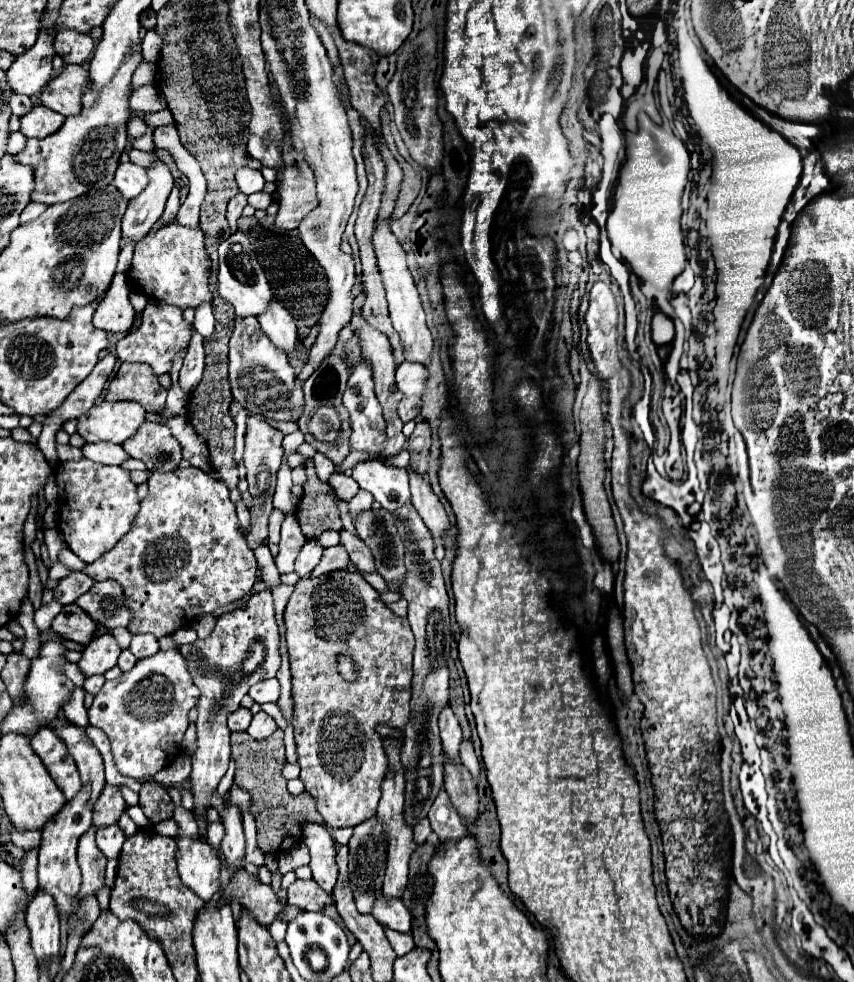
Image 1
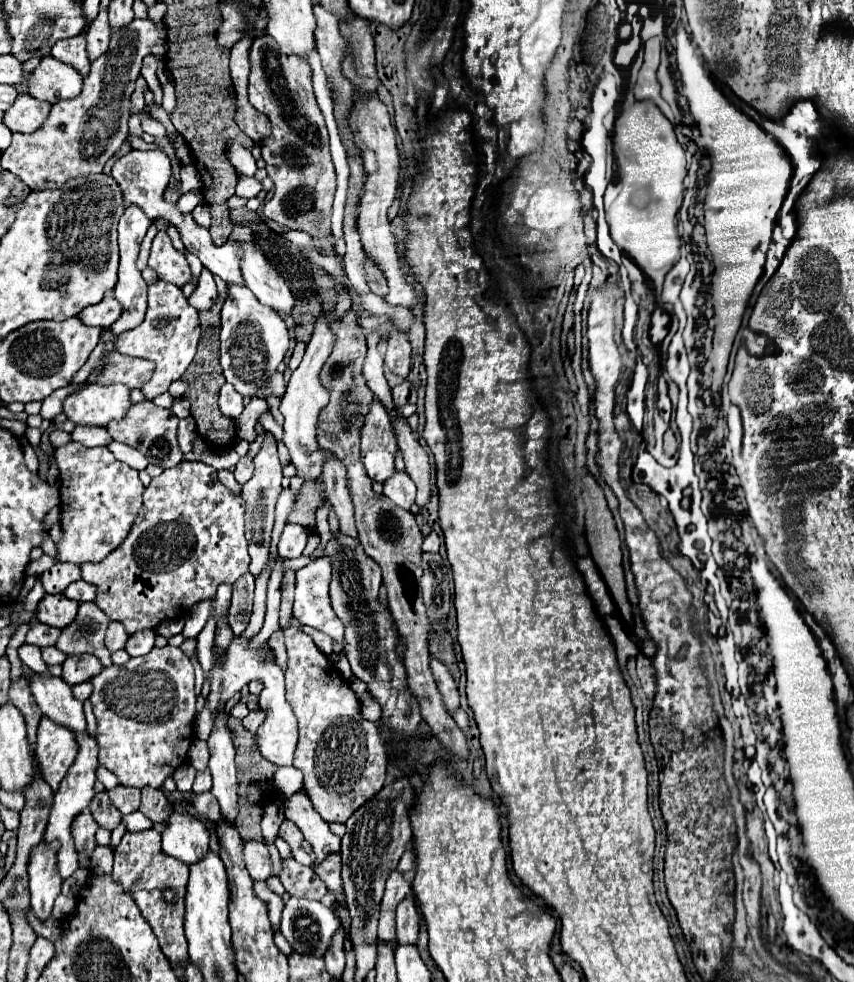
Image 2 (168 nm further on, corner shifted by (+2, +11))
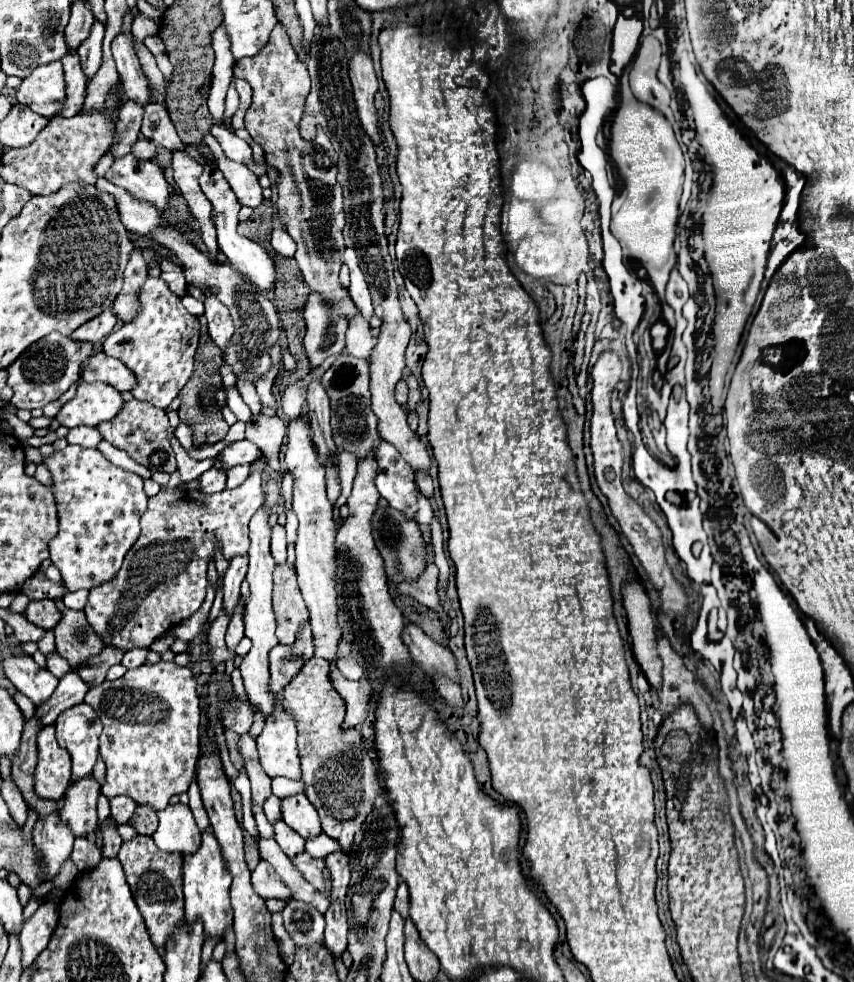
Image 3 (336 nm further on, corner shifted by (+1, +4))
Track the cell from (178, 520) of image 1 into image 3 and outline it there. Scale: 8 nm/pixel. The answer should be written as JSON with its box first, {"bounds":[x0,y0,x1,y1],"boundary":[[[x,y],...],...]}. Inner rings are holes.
{"bounds":[83,456,267,652],"boundary":[[[262,456],[251,465],[249,478],[235,490],[203,494],[197,480],[193,480],[189,484],[181,484],[179,488],[161,490],[157,496],[149,498],[147,512],[141,516],[141,536],[137,544],[127,552],[117,576],[111,582],[91,590],[87,606],[83,608],[91,628],[95,634],[99,634],[105,646],[113,646],[123,652],[131,648],[149,648],[153,640],[161,638],[175,624],[183,622],[201,608],[207,588],[207,564],[213,560],[215,540],[223,542],[223,554],[227,560],[249,550],[249,520],[259,510],[259,504],[263,504],[261,472],[266,465],[267,459]]]}

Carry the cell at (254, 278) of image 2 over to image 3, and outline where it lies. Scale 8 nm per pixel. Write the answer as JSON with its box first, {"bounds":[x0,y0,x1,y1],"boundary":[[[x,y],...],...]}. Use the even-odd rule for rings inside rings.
{"bounds":[199,166,275,290],"boundary":[[[207,166],[207,168],[203,168],[203,174],[199,178],[199,186],[201,186],[203,194],[209,198],[209,202],[213,204],[213,214],[215,214],[213,220],[215,220],[215,228],[217,228],[217,244],[219,244],[219,250],[259,290],[273,290],[275,288],[275,266],[273,266],[273,260],[269,258],[269,254],[259,244],[255,244],[249,238],[243,238],[243,236],[237,234],[237,224],[239,224],[237,214],[241,210],[241,204],[237,202],[237,196],[231,190],[231,186],[225,180],[225,176],[219,172],[217,166]]]}

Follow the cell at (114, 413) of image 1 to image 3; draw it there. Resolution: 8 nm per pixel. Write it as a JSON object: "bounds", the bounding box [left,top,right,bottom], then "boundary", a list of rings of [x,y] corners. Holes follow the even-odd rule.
{"bounds":[57,382,123,428],"boundary":[[[81,382],[73,400],[65,402],[57,414],[59,424],[67,428],[75,426],[97,426],[99,422],[111,420],[123,406],[121,394],[103,382]]]}

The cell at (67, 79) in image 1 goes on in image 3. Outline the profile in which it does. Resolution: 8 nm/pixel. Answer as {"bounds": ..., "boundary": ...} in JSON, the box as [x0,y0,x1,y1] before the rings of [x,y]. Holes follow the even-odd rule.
{"bounds":[15,62,65,118],"boundary":[[[61,62],[35,68],[15,90],[19,104],[31,108],[35,114],[51,118],[63,108],[65,102],[65,80]]]}

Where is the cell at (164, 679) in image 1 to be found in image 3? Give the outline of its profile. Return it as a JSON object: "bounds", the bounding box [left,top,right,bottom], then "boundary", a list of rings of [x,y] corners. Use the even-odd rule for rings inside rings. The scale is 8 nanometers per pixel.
{"bounds":[85,662,199,810],"boundary":[[[157,662],[153,666],[143,664],[135,670],[127,670],[119,680],[105,680],[103,684],[89,688],[85,702],[95,708],[103,722],[103,734],[99,738],[99,752],[107,764],[107,776],[101,786],[103,796],[131,796],[137,804],[149,804],[155,810],[163,810],[171,796],[189,790],[199,758],[199,698],[191,668],[177,666],[175,662]]]}

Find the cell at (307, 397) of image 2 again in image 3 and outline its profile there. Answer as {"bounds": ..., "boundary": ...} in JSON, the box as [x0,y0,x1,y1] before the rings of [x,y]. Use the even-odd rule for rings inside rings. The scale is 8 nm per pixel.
{"bounds":[285,418,341,664],"boundary":[[[297,418],[289,422],[289,444],[285,450],[285,466],[293,476],[293,510],[299,518],[297,528],[297,580],[301,594],[309,606],[311,614],[311,630],[315,642],[315,656],[335,664],[337,646],[341,642],[341,626],[337,622],[339,606],[335,592],[335,522],[333,522],[333,504],[325,494],[325,468],[315,452],[311,430],[305,418]]]}

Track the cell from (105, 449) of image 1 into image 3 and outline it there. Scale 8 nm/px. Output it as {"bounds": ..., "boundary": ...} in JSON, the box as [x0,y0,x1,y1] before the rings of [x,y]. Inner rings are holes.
{"bounds":[67,426,101,448],"boundary":[[[79,426],[79,428],[73,428],[69,430],[67,434],[67,442],[69,444],[79,444],[79,446],[85,446],[85,448],[97,448],[97,444],[101,442],[101,434],[97,428],[91,428],[91,426]]]}

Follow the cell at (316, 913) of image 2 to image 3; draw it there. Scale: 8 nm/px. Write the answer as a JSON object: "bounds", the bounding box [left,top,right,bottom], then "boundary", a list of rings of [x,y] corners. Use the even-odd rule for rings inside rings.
{"bounds":[283,900,325,946],"boundary":[[[289,900],[283,910],[283,918],[285,918],[285,930],[289,932],[289,936],[297,946],[323,942],[325,918],[313,906],[299,900]]]}

